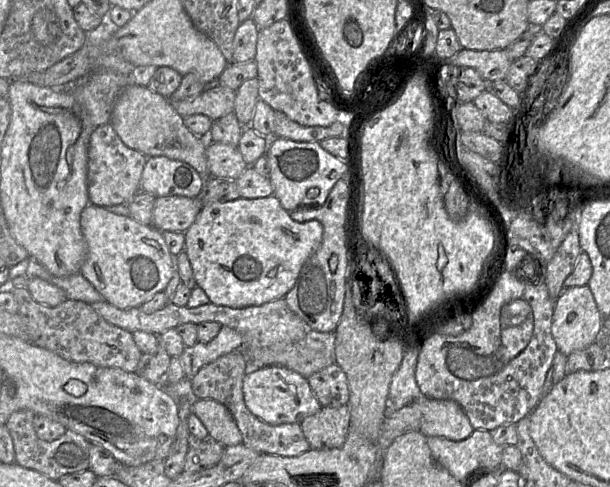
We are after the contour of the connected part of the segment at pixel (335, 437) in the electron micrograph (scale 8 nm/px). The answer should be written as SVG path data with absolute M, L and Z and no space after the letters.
M348 405L322 407L317 413L306 417L300 427L311 449L341 447L350 426Z

